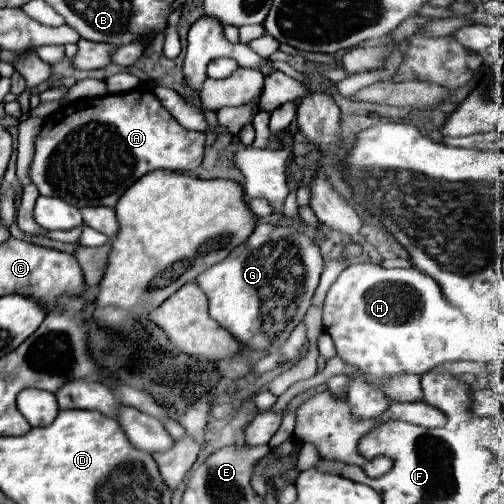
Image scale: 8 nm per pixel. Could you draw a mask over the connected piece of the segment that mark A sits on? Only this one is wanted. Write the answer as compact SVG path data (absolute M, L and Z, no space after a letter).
M132 90L126 94L112 94L74 102L44 120L44 128L36 138L36 154L30 166L30 178L40 194L58 196L64 202L84 206L110 206L114 208L120 196L144 174L152 170L192 170L204 158L206 136L202 132L186 130L178 120L160 104L152 90Z

